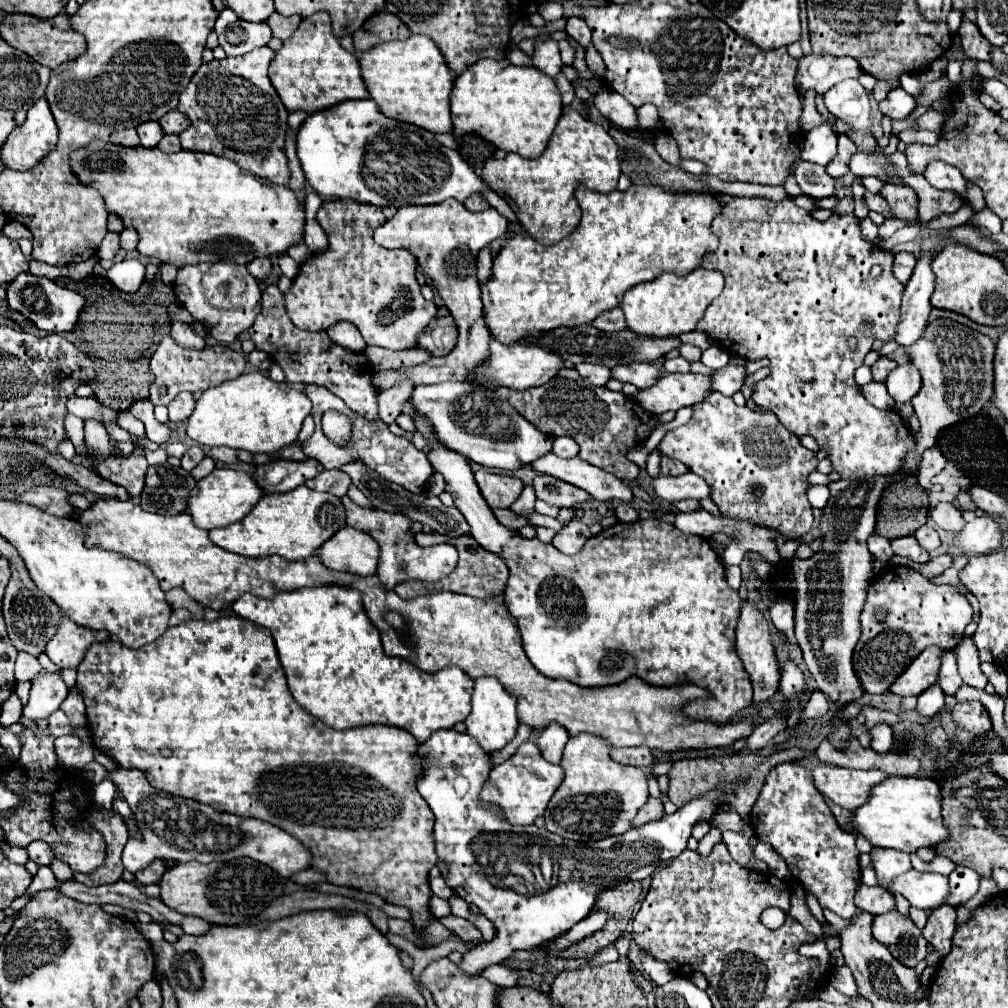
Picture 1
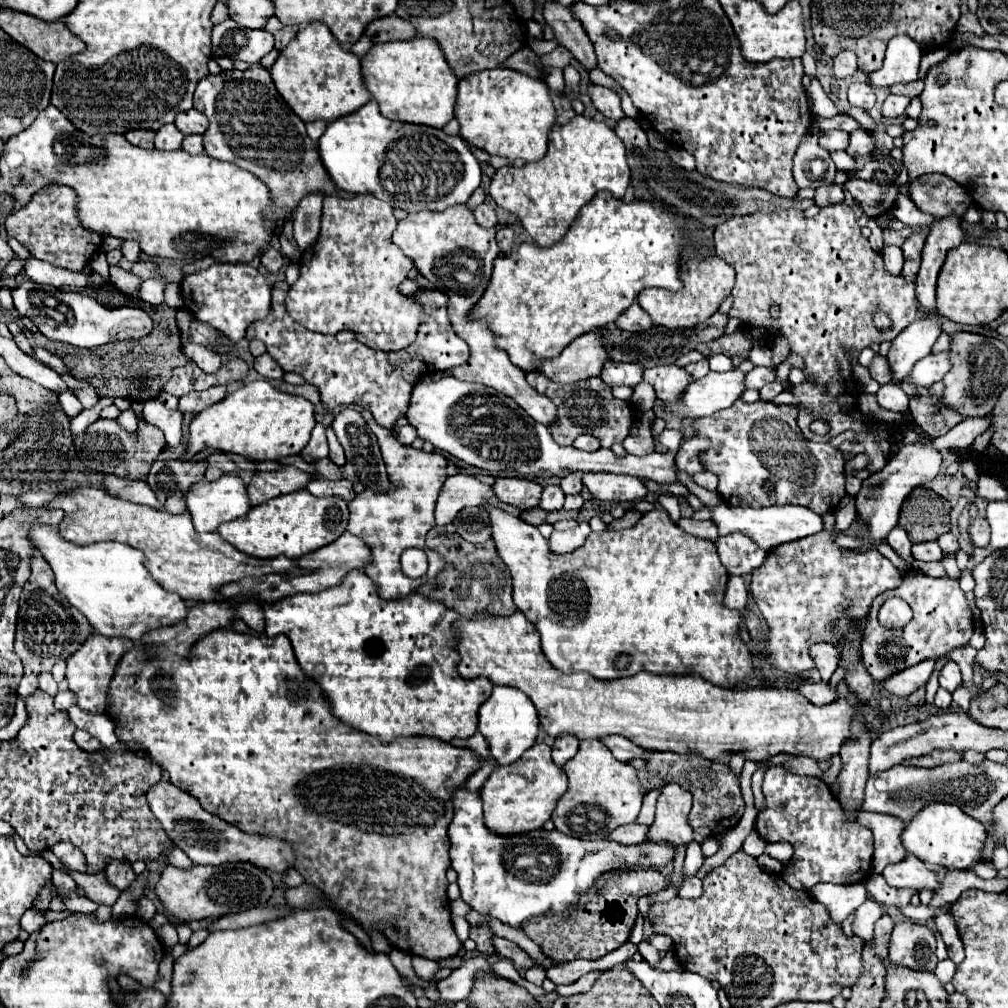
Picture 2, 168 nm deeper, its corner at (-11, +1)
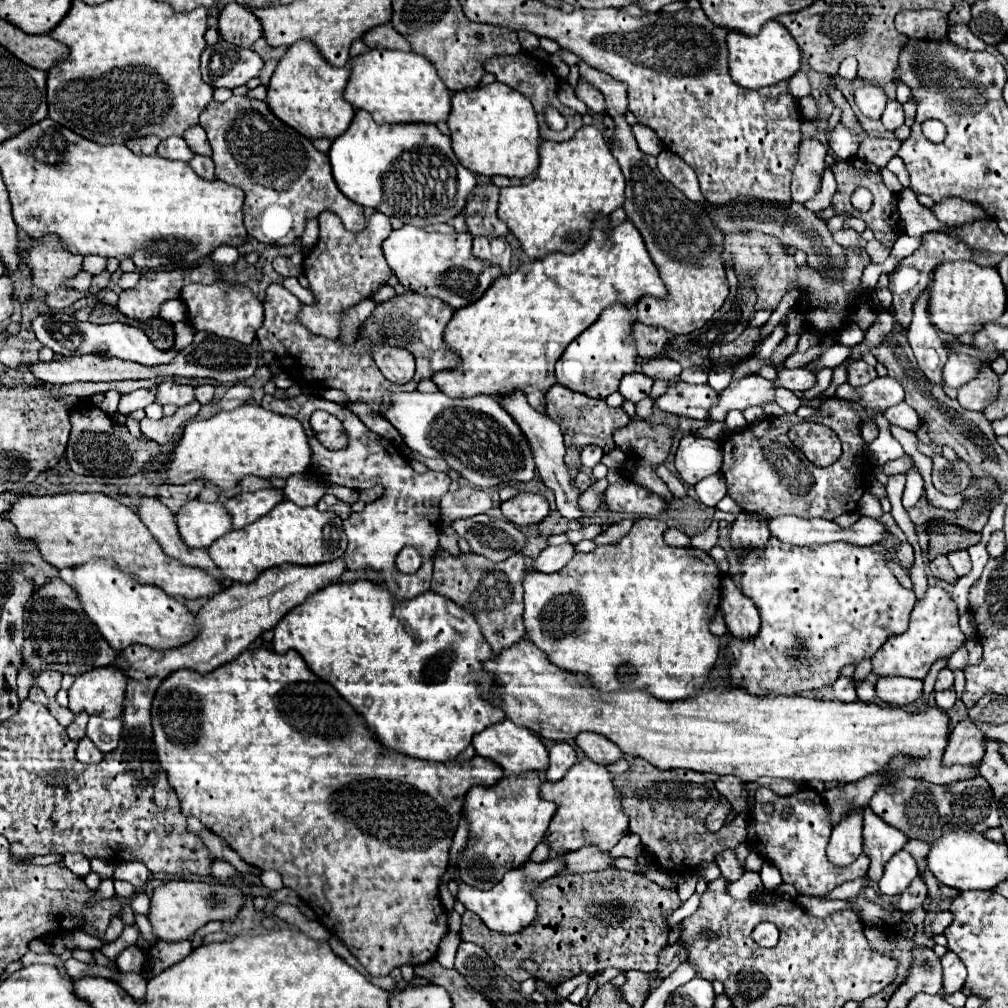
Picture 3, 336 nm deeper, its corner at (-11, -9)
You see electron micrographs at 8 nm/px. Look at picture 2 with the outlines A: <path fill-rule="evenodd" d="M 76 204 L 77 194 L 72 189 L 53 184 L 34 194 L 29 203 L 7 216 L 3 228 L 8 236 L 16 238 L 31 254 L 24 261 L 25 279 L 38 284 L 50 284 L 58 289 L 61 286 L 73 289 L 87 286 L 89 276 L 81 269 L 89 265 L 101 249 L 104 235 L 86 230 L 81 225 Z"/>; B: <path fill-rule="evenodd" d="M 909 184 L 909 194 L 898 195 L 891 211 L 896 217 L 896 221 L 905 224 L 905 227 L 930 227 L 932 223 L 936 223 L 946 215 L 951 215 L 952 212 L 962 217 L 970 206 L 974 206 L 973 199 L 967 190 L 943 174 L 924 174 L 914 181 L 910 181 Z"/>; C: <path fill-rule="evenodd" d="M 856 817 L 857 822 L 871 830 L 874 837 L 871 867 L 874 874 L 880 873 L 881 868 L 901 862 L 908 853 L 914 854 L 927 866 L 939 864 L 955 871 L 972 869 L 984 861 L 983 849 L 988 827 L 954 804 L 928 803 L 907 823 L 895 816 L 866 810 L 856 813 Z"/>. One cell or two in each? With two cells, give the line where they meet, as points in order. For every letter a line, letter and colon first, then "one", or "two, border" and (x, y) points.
A: two, border (31, 257), (45, 260), (70, 271), (80, 271)
B: two, border (907, 196), (923, 212), (936, 215), (939, 218)
C: two, border (906, 823), (903, 827), (901, 841), (907, 853)

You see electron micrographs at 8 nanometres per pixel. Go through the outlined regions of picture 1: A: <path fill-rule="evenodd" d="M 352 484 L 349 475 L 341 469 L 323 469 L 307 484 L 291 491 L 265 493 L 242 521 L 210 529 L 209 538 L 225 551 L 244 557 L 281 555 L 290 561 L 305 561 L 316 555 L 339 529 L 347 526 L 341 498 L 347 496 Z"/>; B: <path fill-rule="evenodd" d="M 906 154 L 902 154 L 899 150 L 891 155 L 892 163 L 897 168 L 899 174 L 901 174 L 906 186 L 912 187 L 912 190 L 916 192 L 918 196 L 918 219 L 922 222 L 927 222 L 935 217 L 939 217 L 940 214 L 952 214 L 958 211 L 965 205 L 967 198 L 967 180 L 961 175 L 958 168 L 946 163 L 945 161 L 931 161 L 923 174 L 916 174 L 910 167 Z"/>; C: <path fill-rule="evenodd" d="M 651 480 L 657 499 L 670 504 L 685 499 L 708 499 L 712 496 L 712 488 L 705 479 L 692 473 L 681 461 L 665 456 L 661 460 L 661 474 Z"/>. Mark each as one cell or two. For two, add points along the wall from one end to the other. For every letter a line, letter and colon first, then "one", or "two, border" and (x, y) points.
A: two, border (307, 484), (313, 490), (331, 492), (340, 498)
B: two, border (923, 173), (923, 176), (933, 186), (954, 190), (965, 199)
C: two, border (689, 471), (675, 476), (660, 474)

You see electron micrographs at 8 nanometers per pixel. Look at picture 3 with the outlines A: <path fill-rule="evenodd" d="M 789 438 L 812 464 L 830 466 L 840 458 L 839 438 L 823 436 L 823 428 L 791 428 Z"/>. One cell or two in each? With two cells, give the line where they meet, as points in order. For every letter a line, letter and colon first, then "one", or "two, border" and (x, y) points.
A: one

